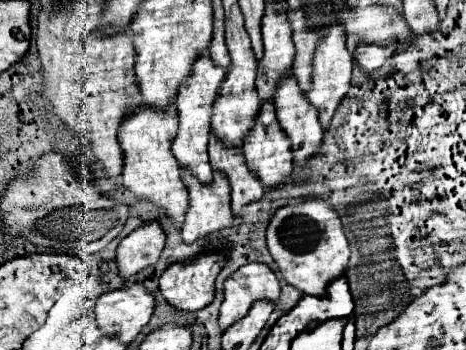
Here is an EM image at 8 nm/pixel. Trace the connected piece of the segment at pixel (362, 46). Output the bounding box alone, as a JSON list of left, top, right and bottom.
[355,41,395,73]

